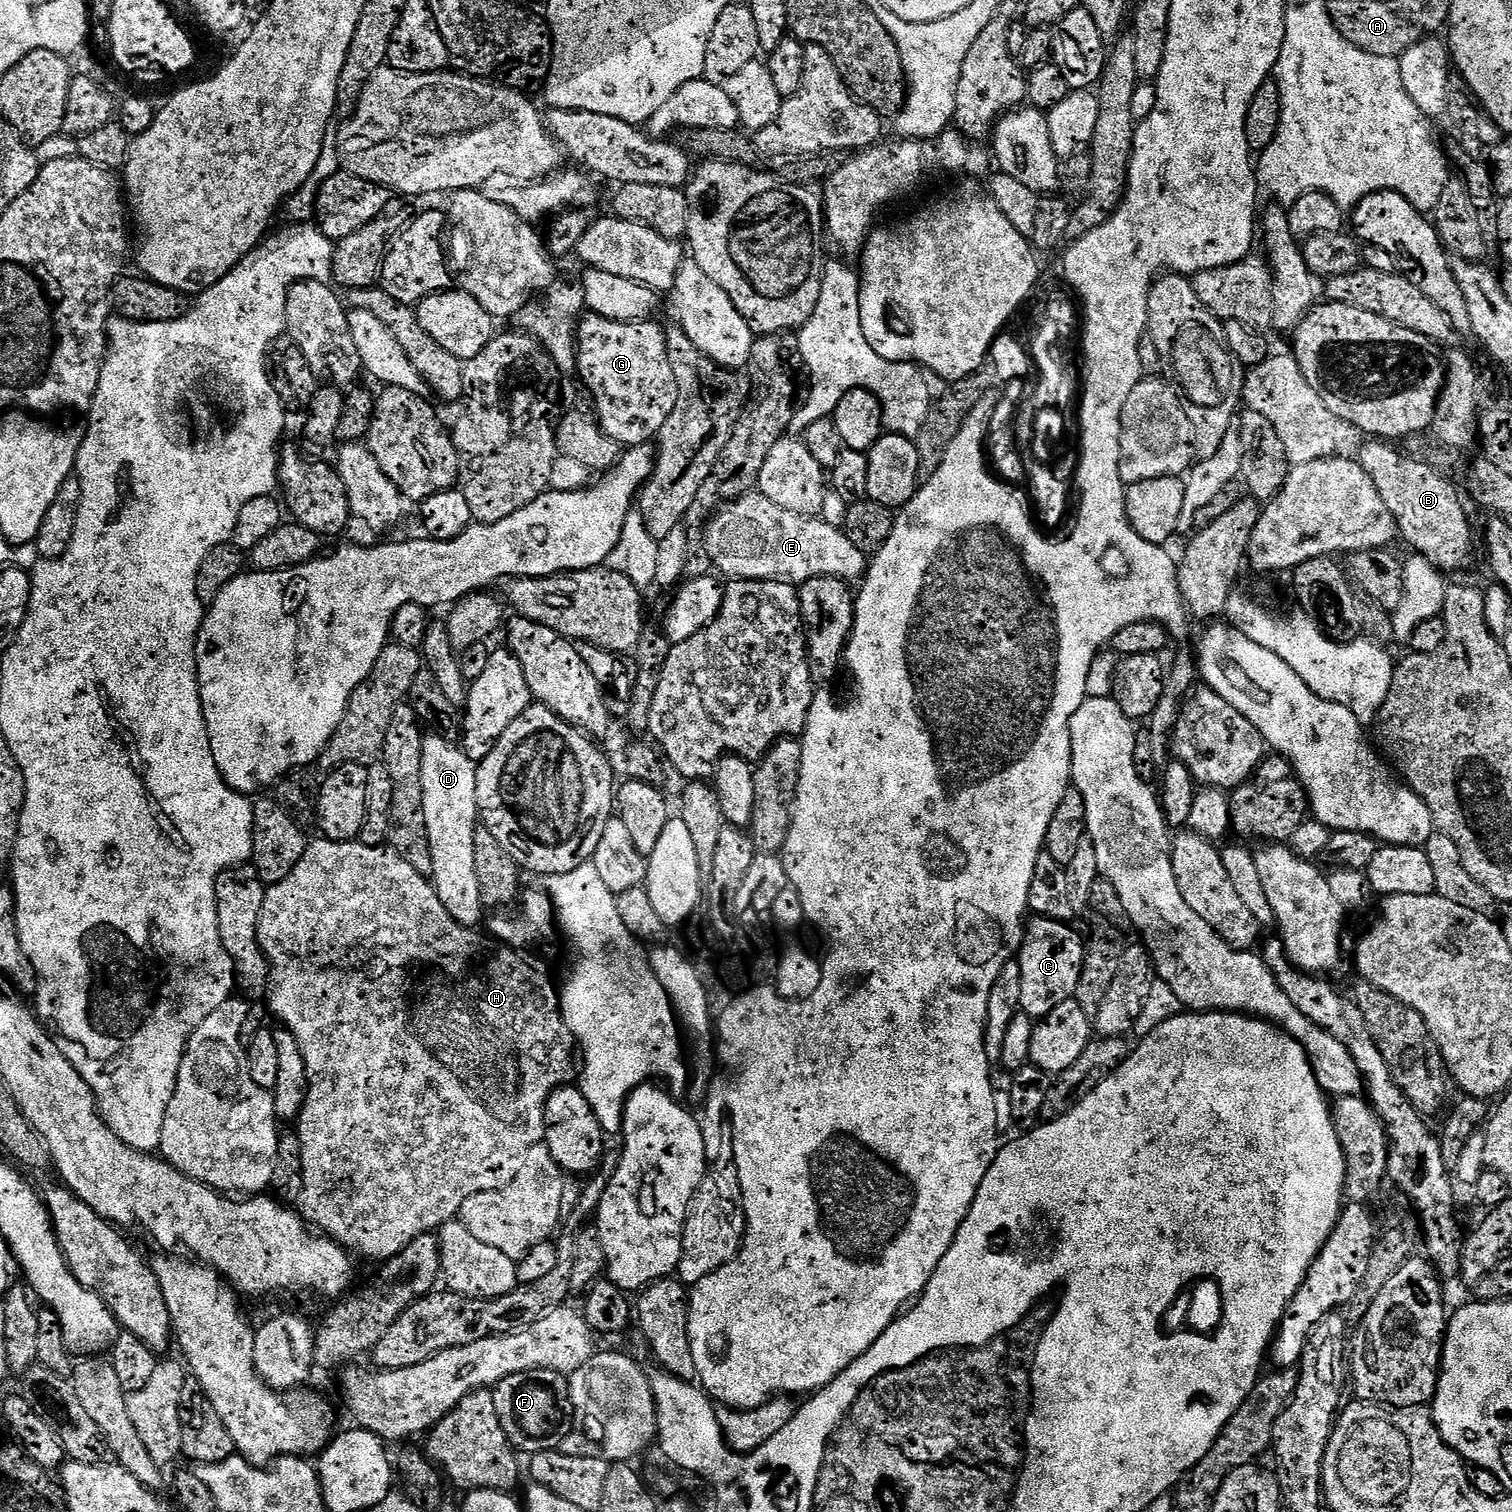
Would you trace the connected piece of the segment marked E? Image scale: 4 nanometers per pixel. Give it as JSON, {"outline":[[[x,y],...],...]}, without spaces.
{"outline":[[[756,490],[740,500],[725,504],[707,521],[703,531],[713,569],[717,573],[725,572],[732,580],[777,580],[783,584],[799,586],[819,576],[837,576],[840,580],[856,582],[870,567],[869,557],[862,550],[858,550],[854,542],[850,542],[843,527],[835,528],[815,516],[791,513],[781,506],[776,506],[770,498]]]}

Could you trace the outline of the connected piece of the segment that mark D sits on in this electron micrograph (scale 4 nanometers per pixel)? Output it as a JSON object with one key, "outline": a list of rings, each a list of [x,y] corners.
{"outline":[[[439,734],[425,735],[422,742],[422,810],[426,814],[426,830],[432,855],[431,879],[434,881],[442,906],[446,906],[446,910],[454,919],[468,926],[475,925],[475,920],[480,916],[480,908],[482,909],[480,883],[474,866],[474,838],[480,814],[476,805],[478,802],[476,765],[477,761],[466,758],[459,743],[453,742],[449,737]]]}

